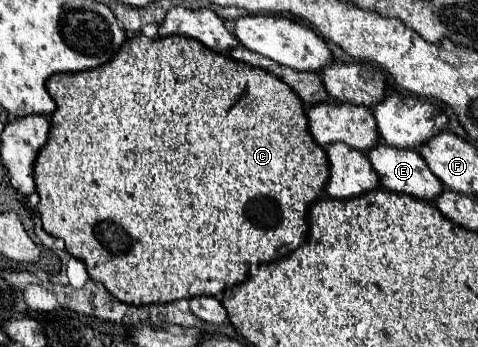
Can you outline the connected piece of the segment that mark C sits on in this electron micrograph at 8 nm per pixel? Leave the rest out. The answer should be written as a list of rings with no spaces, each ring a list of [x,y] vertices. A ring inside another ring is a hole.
[[[139,34],[129,38],[111,62],[95,70],[51,76],[47,80],[47,90],[51,92],[57,110],[53,114],[49,142],[35,160],[35,184],[37,194],[41,196],[37,210],[43,228],[51,236],[61,238],[65,250],[85,262],[89,276],[95,282],[101,282],[117,300],[125,304],[161,304],[195,296],[221,298],[227,288],[241,284],[261,264],[281,260],[307,242],[307,214],[311,204],[325,192],[329,182],[329,160],[309,132],[301,98],[297,98],[297,94],[293,94],[293,90],[277,76],[229,58],[227,54],[217,54],[193,38],[167,36],[151,40]]]

